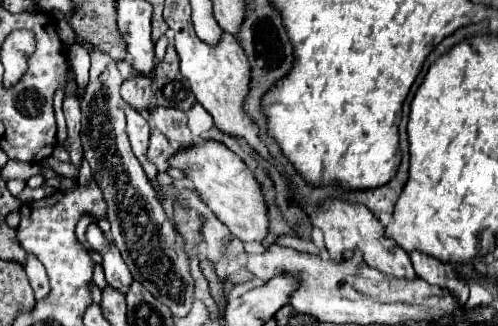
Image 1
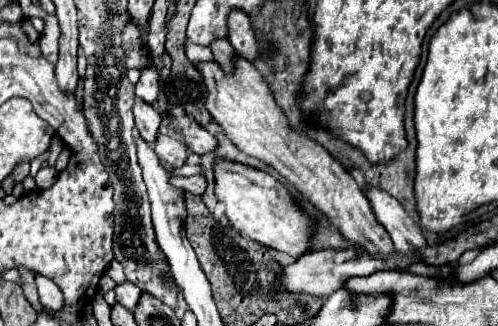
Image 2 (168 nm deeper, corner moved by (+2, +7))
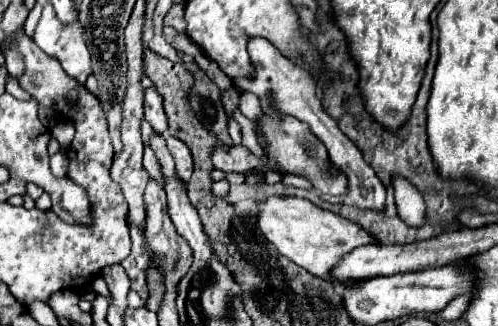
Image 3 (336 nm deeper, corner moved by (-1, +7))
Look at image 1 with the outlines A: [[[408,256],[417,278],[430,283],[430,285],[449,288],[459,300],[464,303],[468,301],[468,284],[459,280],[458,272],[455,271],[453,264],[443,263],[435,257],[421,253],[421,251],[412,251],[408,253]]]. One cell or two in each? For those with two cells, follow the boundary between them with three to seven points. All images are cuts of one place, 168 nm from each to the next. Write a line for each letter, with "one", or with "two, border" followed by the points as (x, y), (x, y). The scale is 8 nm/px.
A: one

